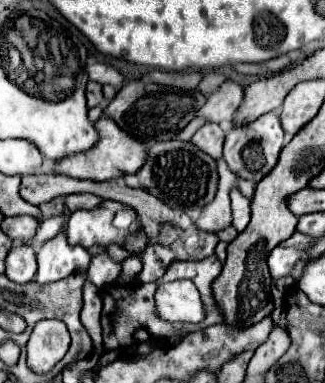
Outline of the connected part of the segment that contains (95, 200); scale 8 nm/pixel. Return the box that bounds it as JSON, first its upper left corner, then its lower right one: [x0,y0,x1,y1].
[64,193,100,213]

